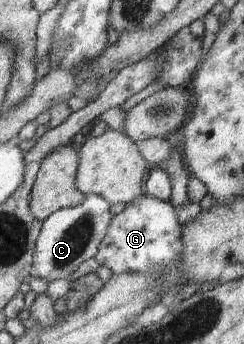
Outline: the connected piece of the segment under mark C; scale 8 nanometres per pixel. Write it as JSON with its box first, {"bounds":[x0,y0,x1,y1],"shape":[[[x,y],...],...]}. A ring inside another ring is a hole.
{"bounds":[31,194,113,284],"shape":[[[97,194],[86,195],[85,202],[79,206],[57,210],[43,222],[33,253],[31,275],[45,280],[47,284],[61,278],[71,279],[76,270],[89,258],[95,258],[101,240],[105,238],[109,224],[113,220],[111,204]]]}

